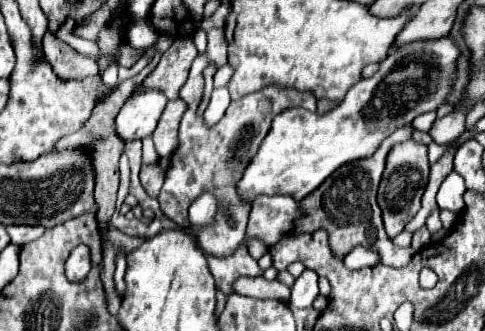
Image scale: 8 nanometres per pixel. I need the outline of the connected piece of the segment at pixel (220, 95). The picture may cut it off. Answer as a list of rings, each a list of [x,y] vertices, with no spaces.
[[[215,88],[213,96],[211,96],[211,102],[209,102],[209,106],[205,110],[205,116],[203,116],[205,124],[215,126],[219,122],[219,118],[225,114],[229,102],[231,102],[231,98],[229,98],[227,88]]]

